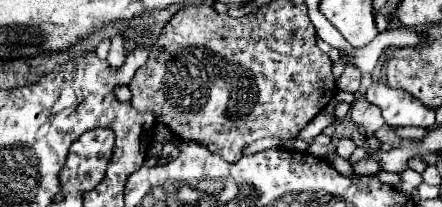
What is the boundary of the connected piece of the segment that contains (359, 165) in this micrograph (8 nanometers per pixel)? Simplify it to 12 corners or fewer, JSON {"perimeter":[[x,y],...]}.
{"perimeter":[[374,154],[352,166],[360,175],[375,175],[381,170]]}

